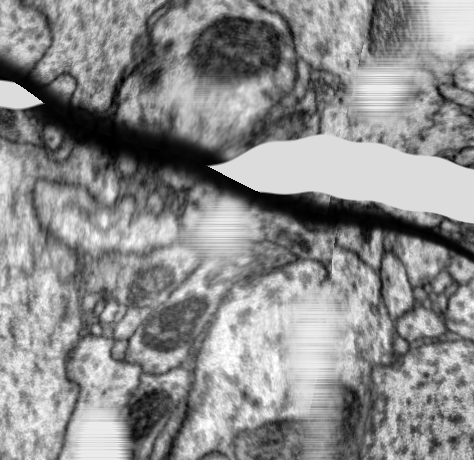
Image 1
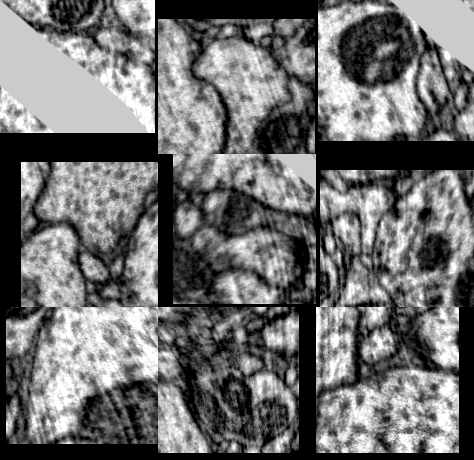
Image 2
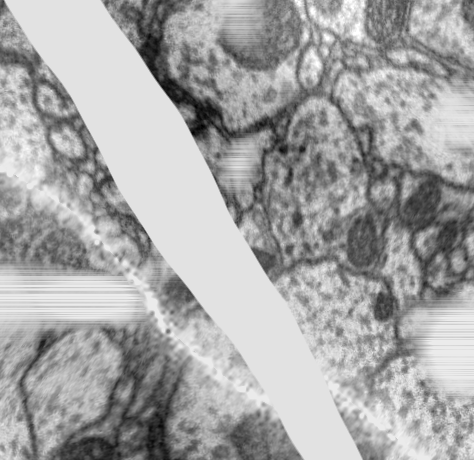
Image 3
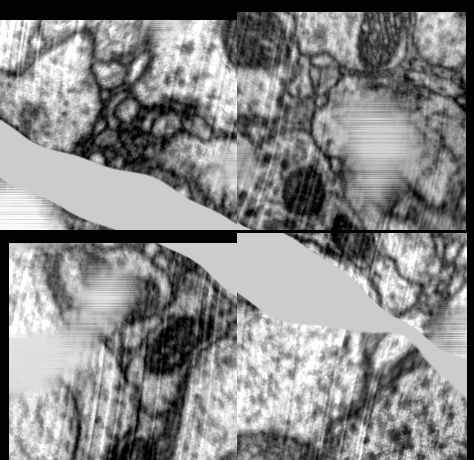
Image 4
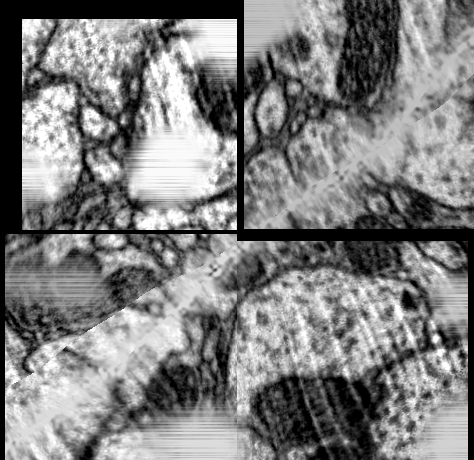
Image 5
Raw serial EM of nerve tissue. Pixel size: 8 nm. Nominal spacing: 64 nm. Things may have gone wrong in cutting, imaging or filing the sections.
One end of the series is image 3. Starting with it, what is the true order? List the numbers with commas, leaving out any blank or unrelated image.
3, 5, 2, 4, 1

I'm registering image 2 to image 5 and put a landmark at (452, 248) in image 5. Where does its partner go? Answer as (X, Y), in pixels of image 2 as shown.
(284, 252)

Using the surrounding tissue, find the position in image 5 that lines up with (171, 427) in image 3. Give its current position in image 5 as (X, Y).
(231, 379)

